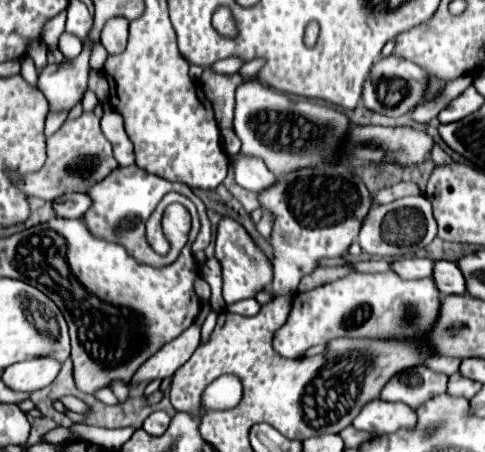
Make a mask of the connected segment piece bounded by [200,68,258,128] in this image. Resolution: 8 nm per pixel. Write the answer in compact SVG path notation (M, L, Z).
M206 68L200 76L200 84L204 88L204 94L208 96L208 100L214 106L216 112L216 120L222 128L232 128L233 114L235 108L236 88L244 82L252 82L258 80L258 76L242 76L240 72L236 74L220 74L214 72L212 68Z

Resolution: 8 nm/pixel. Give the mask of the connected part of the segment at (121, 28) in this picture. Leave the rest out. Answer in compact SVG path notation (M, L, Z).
M124 18L108 20L108 24L102 30L100 42L108 50L108 54L122 54L128 42L128 20Z

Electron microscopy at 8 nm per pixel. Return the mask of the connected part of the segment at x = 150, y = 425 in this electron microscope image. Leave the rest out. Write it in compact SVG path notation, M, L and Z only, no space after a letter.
M152 412L152 414L144 420L144 426L142 426L142 428L144 428L148 434L152 434L152 436L162 436L162 434L168 430L170 422L172 422L172 418L170 418L166 412Z

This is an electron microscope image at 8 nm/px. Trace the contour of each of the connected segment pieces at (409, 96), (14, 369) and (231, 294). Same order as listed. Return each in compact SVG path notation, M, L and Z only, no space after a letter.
M392 54L372 66L372 72L368 74L368 80L364 84L362 104L372 112L398 118L408 114L414 106L418 106L426 98L428 86L430 86L430 76L426 74L426 70L404 58L394 58Z
M50 356L12 364L4 370L2 382L18 392L36 392L54 382L62 364Z
M222 218L216 230L216 248L214 256L222 266L222 296L224 302L238 302L244 298L254 298L260 290L264 290L272 282L272 268L266 256L256 248L246 230L232 218Z

